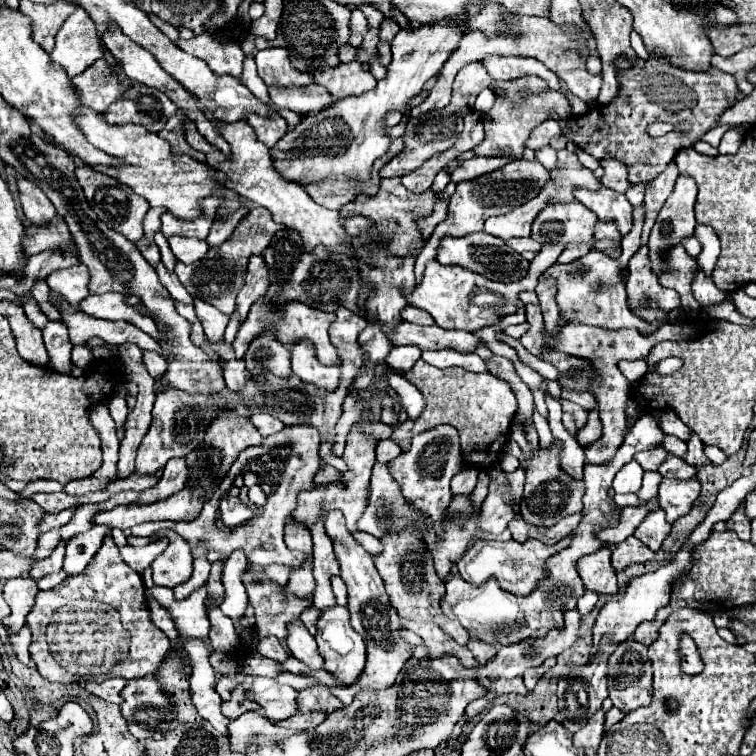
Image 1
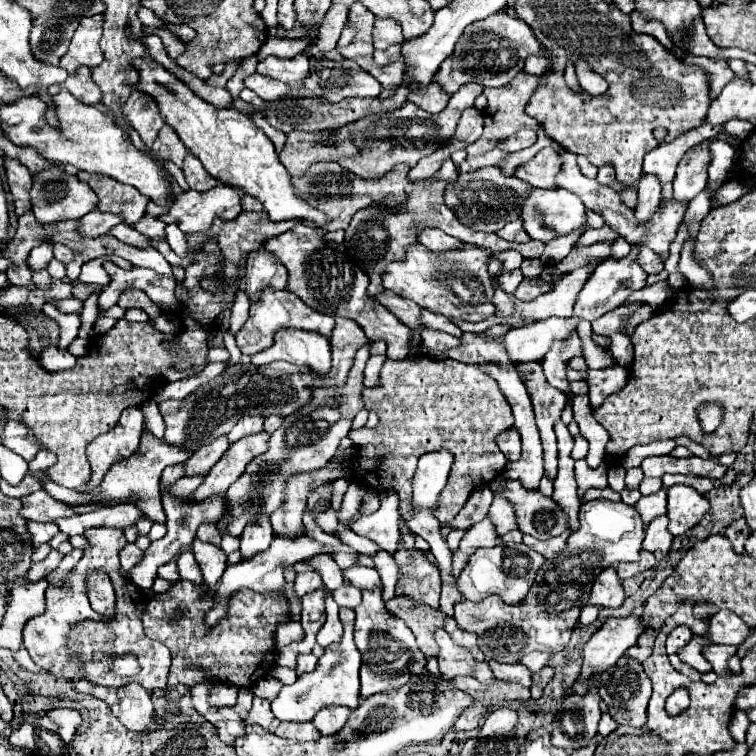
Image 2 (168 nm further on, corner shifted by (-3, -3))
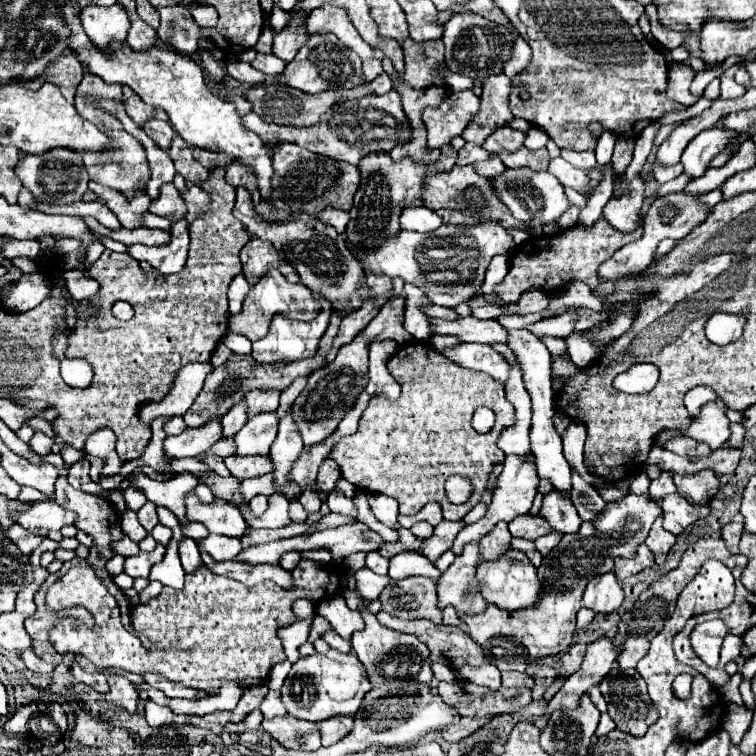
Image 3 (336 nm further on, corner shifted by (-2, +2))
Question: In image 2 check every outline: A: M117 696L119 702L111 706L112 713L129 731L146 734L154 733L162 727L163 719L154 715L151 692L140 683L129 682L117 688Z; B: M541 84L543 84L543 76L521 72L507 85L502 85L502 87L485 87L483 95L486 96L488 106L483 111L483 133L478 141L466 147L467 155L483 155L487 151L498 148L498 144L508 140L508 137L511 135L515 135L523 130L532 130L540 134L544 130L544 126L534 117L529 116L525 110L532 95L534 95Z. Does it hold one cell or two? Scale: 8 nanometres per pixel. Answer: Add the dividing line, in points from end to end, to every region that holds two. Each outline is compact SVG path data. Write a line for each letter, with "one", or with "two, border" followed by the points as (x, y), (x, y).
A: one
B: one

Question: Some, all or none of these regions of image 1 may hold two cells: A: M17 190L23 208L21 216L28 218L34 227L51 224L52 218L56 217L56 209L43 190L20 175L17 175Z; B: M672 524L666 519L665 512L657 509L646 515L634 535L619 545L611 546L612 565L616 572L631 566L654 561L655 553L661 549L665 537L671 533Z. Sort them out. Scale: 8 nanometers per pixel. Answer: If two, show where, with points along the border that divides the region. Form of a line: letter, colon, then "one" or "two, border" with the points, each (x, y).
A: one
B: two, border (633, 535), (640, 539), (654, 554)

